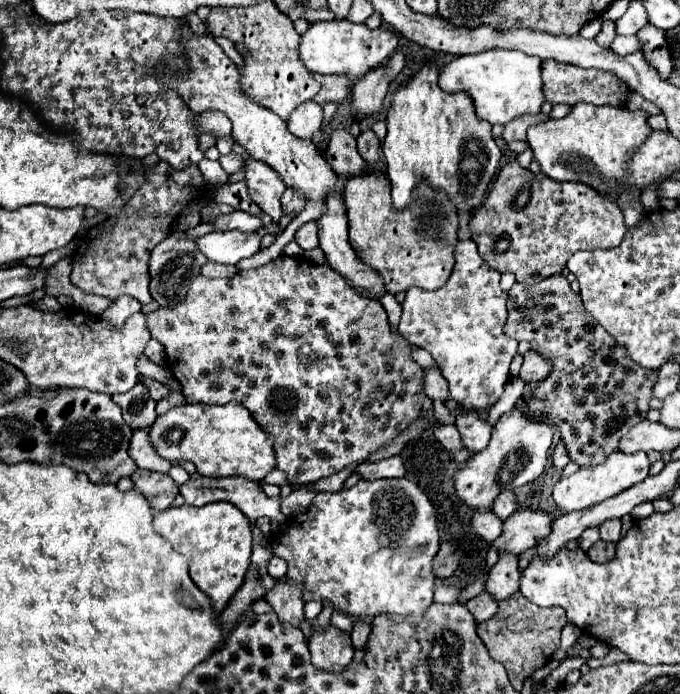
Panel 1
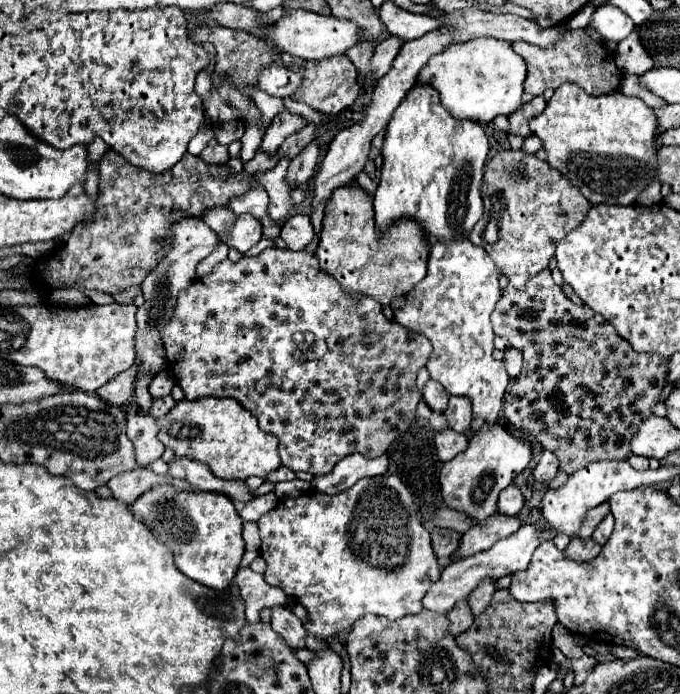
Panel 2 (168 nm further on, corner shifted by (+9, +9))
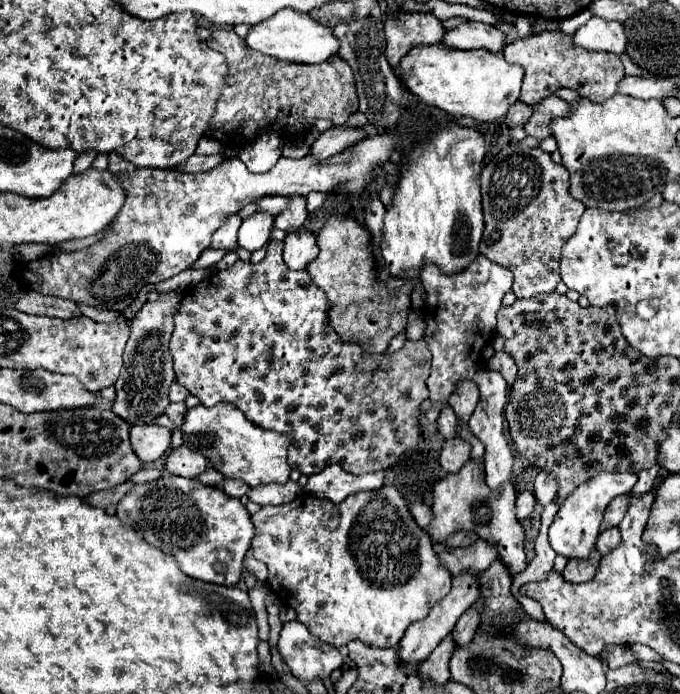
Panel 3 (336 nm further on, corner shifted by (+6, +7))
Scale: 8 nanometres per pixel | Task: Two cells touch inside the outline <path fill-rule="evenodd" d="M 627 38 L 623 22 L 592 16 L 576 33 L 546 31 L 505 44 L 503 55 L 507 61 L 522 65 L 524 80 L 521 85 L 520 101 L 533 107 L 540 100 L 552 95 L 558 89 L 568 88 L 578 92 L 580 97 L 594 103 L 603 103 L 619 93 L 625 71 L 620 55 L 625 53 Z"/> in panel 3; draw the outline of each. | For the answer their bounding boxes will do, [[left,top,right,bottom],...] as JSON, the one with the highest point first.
[[573,16,627,55],[503,31,625,107]]

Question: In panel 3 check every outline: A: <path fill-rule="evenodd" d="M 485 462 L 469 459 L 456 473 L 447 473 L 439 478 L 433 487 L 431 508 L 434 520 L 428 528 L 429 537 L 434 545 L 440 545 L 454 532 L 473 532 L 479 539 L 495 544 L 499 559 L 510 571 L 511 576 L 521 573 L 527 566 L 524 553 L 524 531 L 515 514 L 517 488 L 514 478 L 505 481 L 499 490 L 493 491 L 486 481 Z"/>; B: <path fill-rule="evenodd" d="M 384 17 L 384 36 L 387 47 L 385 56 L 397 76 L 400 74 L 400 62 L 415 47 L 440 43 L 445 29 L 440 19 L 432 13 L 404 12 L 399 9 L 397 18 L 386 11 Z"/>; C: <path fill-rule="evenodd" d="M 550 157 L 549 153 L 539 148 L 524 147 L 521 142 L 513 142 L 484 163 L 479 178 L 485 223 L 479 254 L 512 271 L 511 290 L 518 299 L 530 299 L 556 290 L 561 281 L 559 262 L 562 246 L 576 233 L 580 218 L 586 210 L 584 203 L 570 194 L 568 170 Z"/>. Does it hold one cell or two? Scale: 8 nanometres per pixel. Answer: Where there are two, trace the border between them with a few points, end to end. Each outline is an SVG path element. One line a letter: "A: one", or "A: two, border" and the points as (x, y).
A: one
B: one
C: one

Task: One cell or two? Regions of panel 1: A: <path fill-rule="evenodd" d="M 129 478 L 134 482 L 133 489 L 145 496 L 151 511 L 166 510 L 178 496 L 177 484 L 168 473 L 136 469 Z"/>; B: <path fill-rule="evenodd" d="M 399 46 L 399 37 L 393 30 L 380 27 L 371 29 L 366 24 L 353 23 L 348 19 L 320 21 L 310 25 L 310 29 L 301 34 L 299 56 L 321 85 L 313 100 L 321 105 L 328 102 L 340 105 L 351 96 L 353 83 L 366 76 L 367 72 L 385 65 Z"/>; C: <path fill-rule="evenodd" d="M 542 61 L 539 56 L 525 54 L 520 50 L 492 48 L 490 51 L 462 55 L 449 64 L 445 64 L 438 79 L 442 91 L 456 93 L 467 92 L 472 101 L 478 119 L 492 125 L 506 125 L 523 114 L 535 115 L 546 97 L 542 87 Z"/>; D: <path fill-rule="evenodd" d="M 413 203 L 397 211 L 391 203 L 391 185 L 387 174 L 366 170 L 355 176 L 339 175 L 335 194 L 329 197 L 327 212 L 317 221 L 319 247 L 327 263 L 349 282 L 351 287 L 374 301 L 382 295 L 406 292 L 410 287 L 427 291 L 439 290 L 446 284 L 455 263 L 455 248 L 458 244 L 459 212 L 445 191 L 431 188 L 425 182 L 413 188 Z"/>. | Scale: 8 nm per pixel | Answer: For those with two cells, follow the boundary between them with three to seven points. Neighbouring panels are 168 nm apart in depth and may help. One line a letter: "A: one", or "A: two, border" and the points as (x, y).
A: one
B: two, border (314, 73), (343, 75), (352, 83)
C: one
D: two, border (349, 177), (341, 192), (348, 241), (355, 253), (381, 275), (387, 292)

